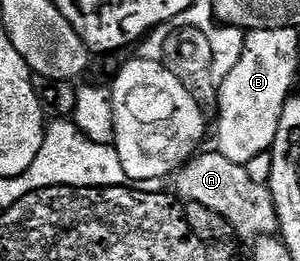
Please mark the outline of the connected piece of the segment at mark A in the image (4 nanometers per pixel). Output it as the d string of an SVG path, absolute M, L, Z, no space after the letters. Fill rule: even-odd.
M210 150L196 154L174 172L174 194L184 204L196 202L220 214L232 226L236 236L244 235L244 240L274 236L279 230L279 218L270 186L266 182L258 183L244 164L229 161L229 157L220 155L218 150Z

